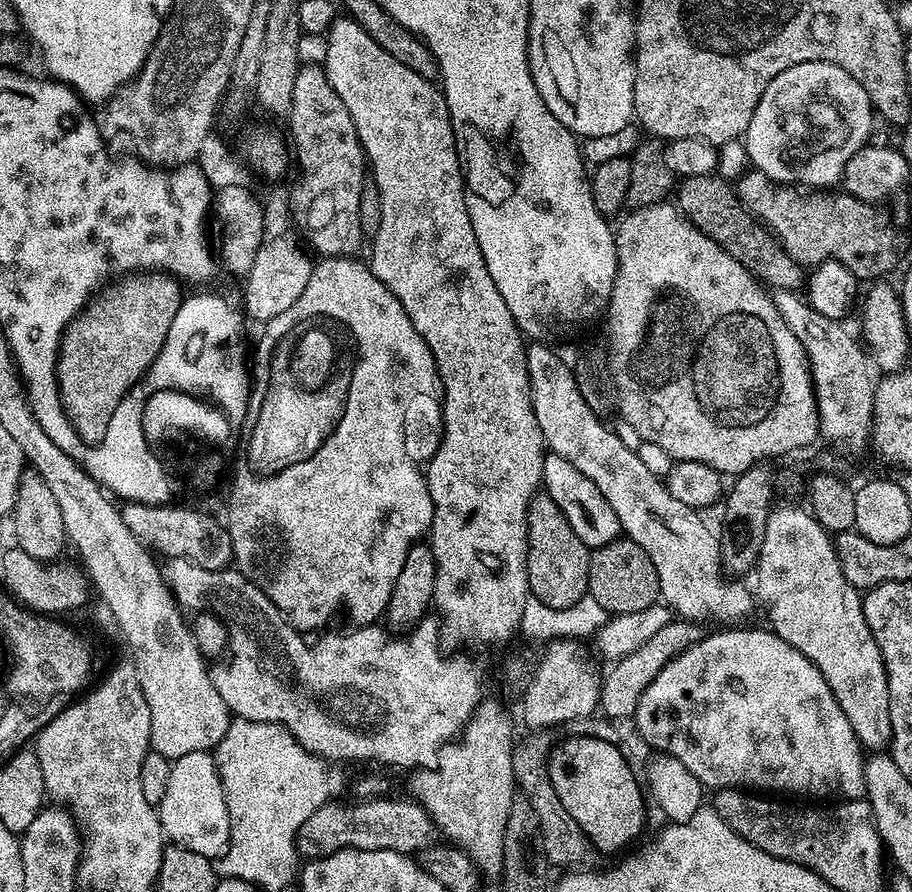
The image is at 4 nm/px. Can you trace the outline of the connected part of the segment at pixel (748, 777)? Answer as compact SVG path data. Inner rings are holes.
M732 628L729 630L716 630L716 633L705 635L700 643L692 648L675 656L658 676L646 686L642 698L638 702L634 713L636 728L640 731L640 736L649 744L656 748L657 753L672 756L690 770L694 778L704 785L708 790L721 790L723 788L739 788L741 790L759 790L764 794L780 794L776 792L797 792L800 796L832 796L835 792L840 792L839 799L858 800L864 796L864 765L865 757L862 755L859 738L854 734L842 706L834 698L830 686L819 670L808 661L802 653L794 650L784 639L777 636L771 630L763 632L760 628L751 631L743 628Z

